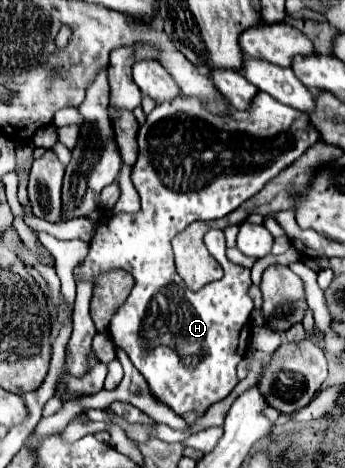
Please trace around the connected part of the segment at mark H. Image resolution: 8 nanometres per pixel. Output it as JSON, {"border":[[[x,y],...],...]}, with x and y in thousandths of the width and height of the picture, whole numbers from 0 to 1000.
{"border":[[[748,197],[713,239],[678,235],[667,226],[661,248],[626,248],[603,239],[568,209],[522,209],[533,205],[458,222],[429,244],[417,269],[406,269],[406,333],[383,363],[383,389],[406,415],[412,449],[400,457],[336,457],[325,466],[296,466],[278,504],[261,517],[261,538],[243,551],[243,564],[214,573],[214,598],[249,598],[278,611],[278,590],[296,581],[348,573],[383,585],[388,615],[359,650],[325,671],[316,716],[423,808],[441,842],[464,859],[487,863],[510,885],[533,889],[539,880],[603,876],[620,859],[655,850],[696,816],[684,803],[684,782],[719,744],[719,679],[736,650],[719,632],[719,611],[730,607],[728,579],[672,564],[655,551],[643,491],[609,489],[591,517],[614,547],[638,560],[649,590],[614,607],[597,607],[597,615],[580,615],[574,624],[545,620],[545,611],[510,585],[493,513],[568,470],[643,466],[690,444],[701,436],[701,419],[713,432],[742,410],[754,410],[777,385],[870,338],[928,295],[928,286],[904,269],[893,244],[800,218],[771,197]]]}

